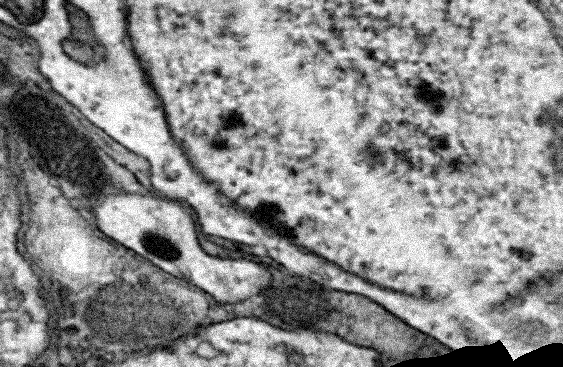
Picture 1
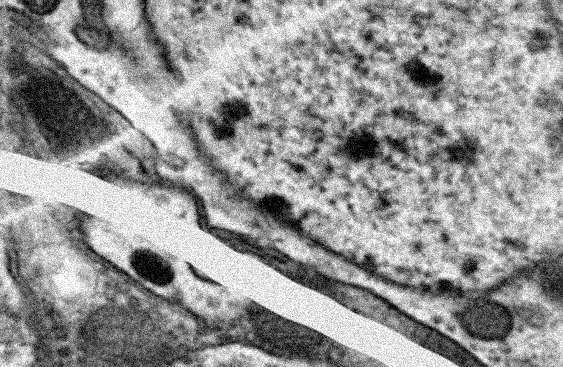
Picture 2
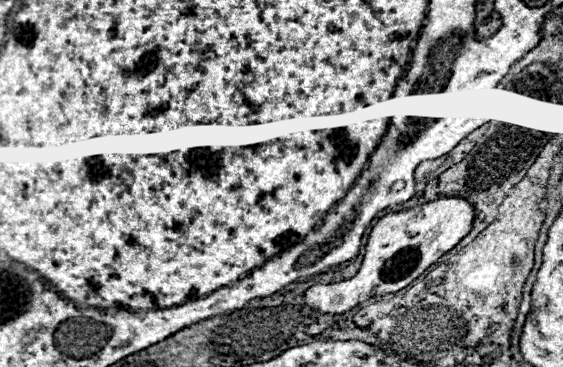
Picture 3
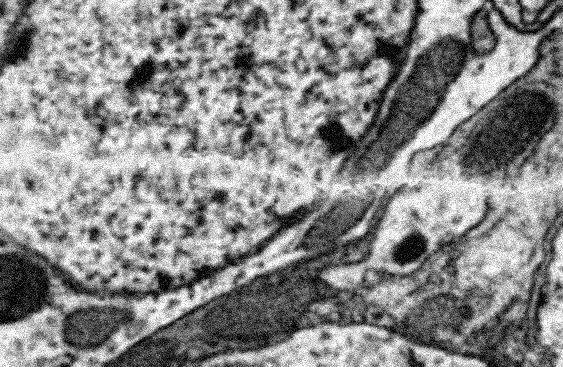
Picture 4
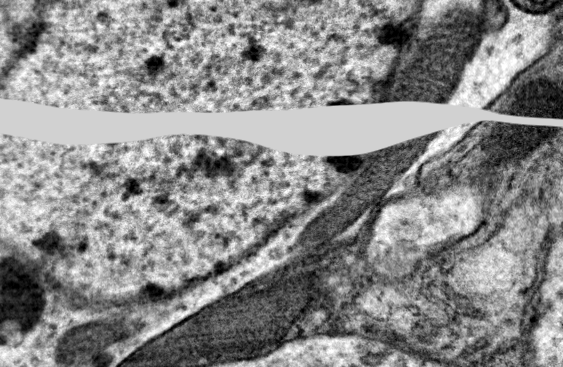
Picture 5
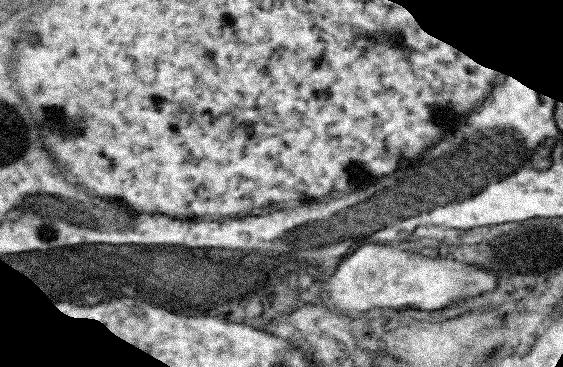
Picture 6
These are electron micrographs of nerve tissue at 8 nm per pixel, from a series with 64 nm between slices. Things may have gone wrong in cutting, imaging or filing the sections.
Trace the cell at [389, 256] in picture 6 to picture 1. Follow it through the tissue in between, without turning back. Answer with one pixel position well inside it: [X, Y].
[158, 229]

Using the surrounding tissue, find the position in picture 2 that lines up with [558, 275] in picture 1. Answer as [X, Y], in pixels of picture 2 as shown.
[553, 264]

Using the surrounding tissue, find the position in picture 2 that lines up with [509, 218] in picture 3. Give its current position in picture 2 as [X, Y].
[42, 229]

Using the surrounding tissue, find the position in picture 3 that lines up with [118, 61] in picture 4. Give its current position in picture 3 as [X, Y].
[127, 43]

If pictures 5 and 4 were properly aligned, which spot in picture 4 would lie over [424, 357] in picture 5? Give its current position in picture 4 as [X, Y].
[433, 340]

